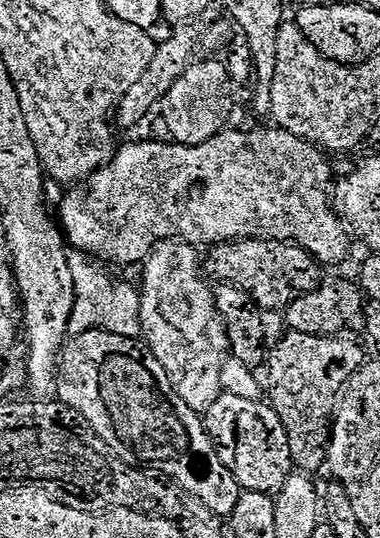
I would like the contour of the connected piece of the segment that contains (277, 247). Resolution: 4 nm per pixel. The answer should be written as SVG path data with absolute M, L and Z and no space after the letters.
M243 238L213 247L214 252L208 258L208 270L224 282L231 282L238 290L250 294L249 301L263 312L282 312L300 296L312 292L323 281L323 267L307 250L292 242L276 242L272 238Z

